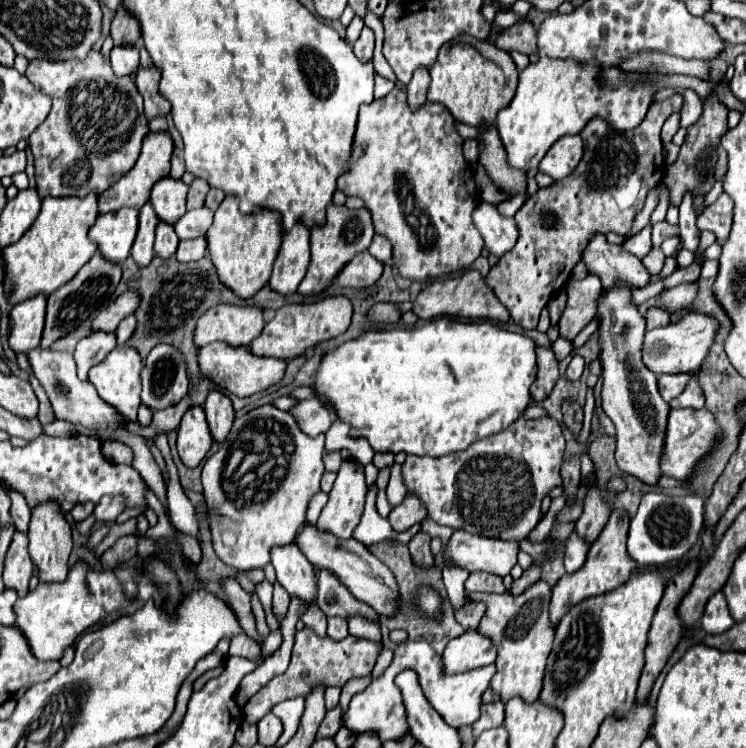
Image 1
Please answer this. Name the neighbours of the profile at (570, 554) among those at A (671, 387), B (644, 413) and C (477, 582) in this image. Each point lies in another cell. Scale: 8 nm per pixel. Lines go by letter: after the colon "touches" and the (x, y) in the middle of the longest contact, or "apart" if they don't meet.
A: apart
B: apart
C: apart

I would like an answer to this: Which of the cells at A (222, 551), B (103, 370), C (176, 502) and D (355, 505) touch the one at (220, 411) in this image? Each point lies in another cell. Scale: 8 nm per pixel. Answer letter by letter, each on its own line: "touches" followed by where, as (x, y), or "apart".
A: touches (229, 431)
B: apart
C: apart
D: apart

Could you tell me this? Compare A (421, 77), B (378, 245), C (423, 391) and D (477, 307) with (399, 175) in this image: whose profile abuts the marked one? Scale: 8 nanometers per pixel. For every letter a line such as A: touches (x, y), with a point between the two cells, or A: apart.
A: touches (410, 107)
B: touches (390, 244)
C: apart
D: touches (437, 278)

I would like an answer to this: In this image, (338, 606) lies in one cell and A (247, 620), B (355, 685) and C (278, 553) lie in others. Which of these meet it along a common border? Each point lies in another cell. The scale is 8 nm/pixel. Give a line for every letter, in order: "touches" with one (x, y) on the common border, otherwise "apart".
A: apart
B: apart
C: touches (317, 588)

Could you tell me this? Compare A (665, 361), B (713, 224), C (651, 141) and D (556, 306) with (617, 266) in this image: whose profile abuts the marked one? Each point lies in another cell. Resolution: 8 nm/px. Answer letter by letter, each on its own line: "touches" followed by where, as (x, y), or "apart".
A: apart
B: apart
C: touches (590, 241)
D: apart

